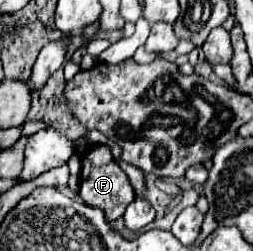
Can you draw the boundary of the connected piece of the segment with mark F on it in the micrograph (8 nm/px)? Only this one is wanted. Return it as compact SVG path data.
M96 144L80 158L82 170L80 170L80 192L78 196L84 200L84 204L104 210L106 220L114 222L124 214L124 208L134 200L134 190L128 182L126 172L120 168L120 164L112 158L112 150L106 144Z

